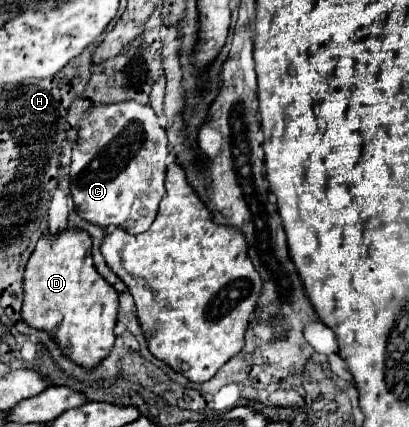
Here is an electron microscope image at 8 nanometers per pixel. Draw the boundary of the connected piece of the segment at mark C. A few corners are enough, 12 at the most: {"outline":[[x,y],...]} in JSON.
{"outline":[[148,104],[92,106],[70,192],[132,234],[166,194],[168,134]]}

